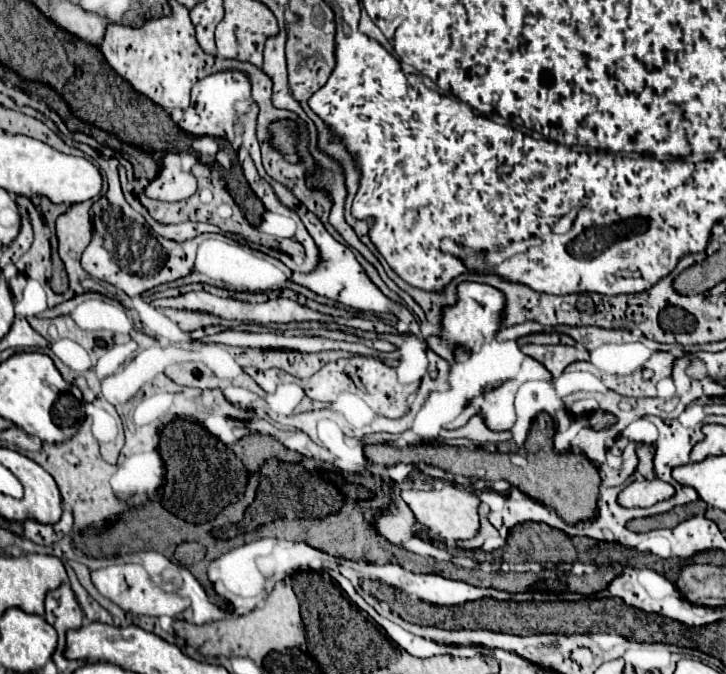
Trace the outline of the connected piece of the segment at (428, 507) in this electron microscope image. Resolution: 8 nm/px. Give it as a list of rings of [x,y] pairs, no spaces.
[[[444,485],[442,489],[432,491],[402,491],[402,499],[410,505],[420,525],[426,525],[432,535],[436,535],[440,541],[460,541],[460,539],[472,539],[480,531],[480,517],[478,517],[478,505],[480,499],[472,487],[464,485]]]

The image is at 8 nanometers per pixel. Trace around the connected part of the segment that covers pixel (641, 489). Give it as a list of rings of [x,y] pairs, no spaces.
[[[638,479],[630,483],[620,495],[618,495],[618,505],[622,507],[652,507],[658,501],[670,499],[674,495],[674,487],[670,483],[664,483],[660,479],[646,481]]]

